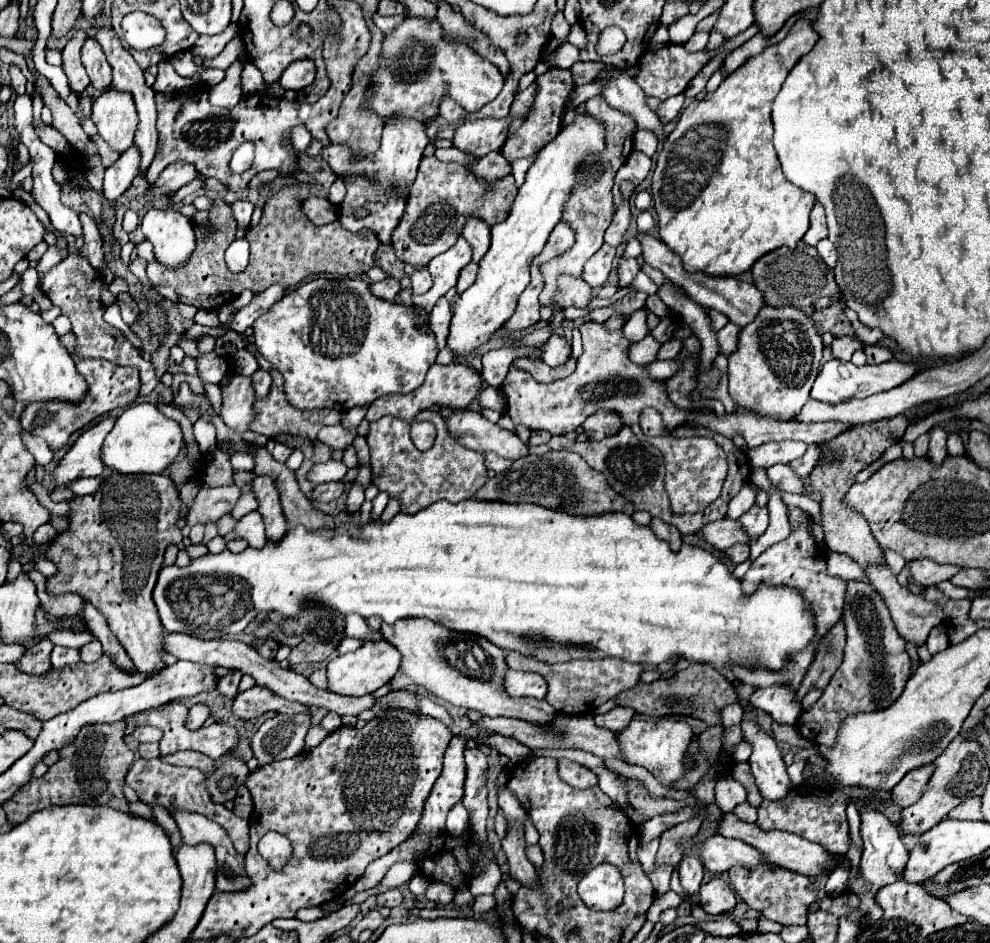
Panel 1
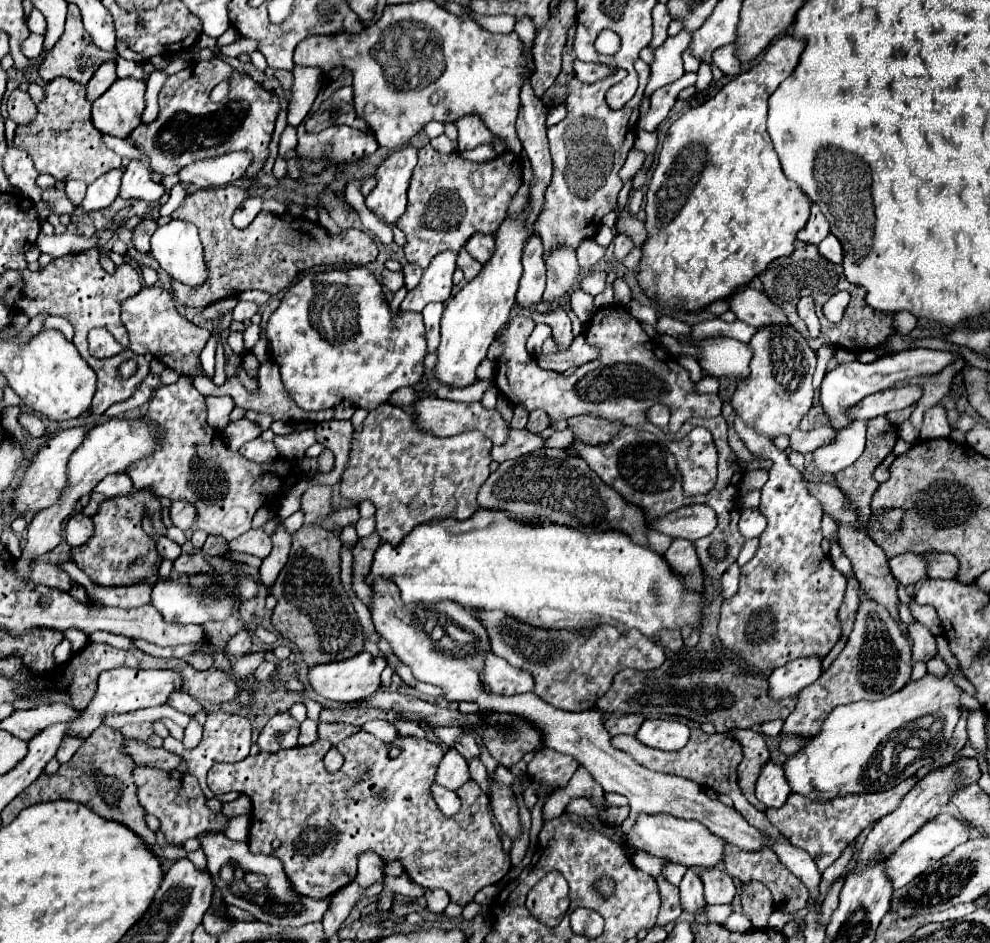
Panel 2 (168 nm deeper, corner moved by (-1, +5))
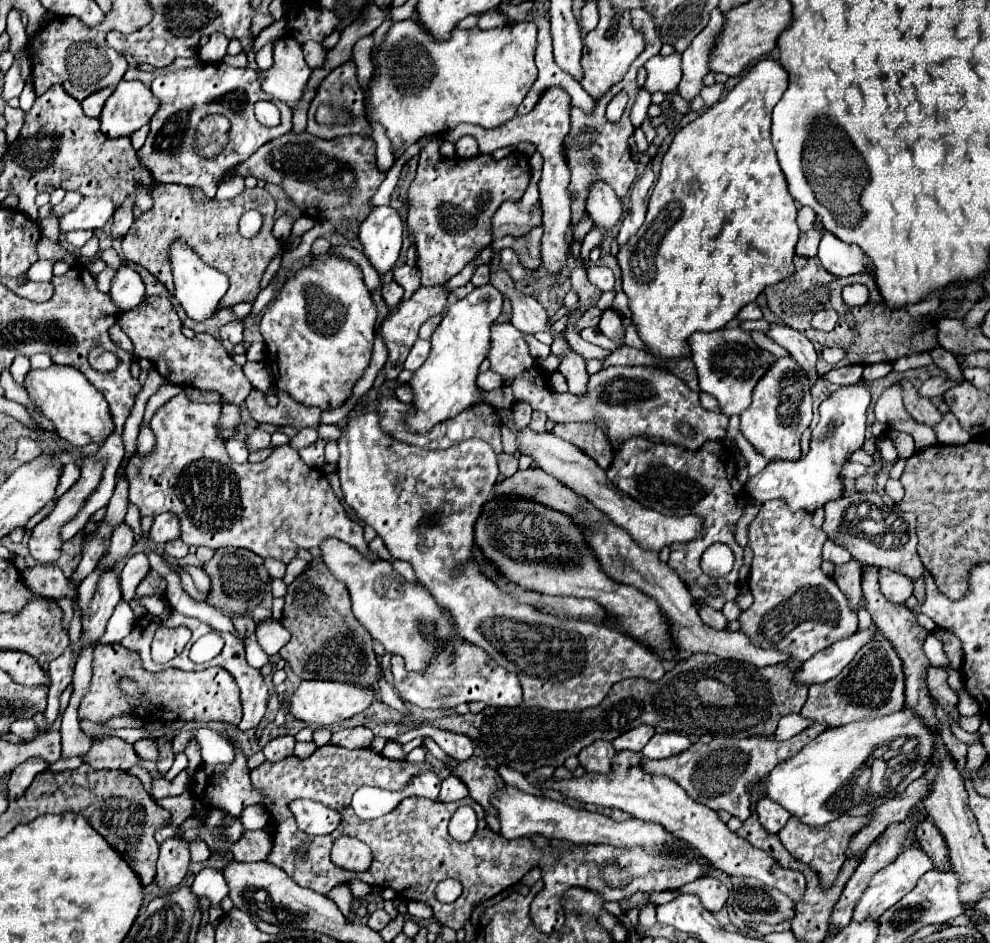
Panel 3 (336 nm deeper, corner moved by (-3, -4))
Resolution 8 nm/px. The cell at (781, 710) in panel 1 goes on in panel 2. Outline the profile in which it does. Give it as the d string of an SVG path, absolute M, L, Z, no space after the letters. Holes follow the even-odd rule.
M806 656L788 662L772 670L768 676L770 682L770 698L782 700L788 696L796 696L804 686L818 680L822 674L822 658L820 656Z

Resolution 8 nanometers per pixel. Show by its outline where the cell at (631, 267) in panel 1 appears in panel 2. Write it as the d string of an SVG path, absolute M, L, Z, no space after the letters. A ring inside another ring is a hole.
M616 234L612 242L614 242L614 256L618 260L624 260L624 256L634 248L630 236L626 236L626 234Z

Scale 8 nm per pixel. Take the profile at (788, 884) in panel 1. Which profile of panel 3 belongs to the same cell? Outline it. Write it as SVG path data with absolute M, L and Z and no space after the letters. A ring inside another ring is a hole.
M620 751L614 759L614 771L612 775L592 775L584 773L580 779L570 779L570 781L552 781L548 779L542 787L546 789L556 789L564 797L574 797L580 803L594 803L602 807L614 807L630 813L632 817L646 819L660 823L666 831L676 835L678 839L684 839L688 845L692 845L702 857L710 861L712 867L724 871L730 877L754 877L762 881L768 887L774 887L788 895L794 903L798 903L804 897L806 891L806 879L800 871L786 869L782 867L772 855L766 851L760 851L752 847L748 841L740 839L736 833L732 833L726 823L722 823L716 815L716 811L696 803L686 795L686 791L676 785L668 777L652 777L646 775L640 769L640 757L642 753L634 751Z

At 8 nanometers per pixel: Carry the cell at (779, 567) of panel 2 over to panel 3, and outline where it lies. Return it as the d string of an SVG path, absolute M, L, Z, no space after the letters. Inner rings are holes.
M784 499L762 503L760 513L748 527L748 545L754 551L748 585L754 603L738 617L740 631L748 635L750 643L786 651L792 661L802 663L856 633L856 613L850 611L834 579L820 569L824 541L826 535L812 525L812 515L804 515L802 511L792 515Z

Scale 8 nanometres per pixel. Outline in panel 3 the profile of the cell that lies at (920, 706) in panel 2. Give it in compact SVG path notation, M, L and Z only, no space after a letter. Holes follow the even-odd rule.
M908 707L880 719L826 729L766 779L766 795L806 825L826 825L842 815L866 815L922 777L934 755L936 735Z

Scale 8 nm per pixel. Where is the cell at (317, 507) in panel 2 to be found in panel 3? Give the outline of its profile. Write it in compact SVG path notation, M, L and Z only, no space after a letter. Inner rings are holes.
M184 393L166 401L152 417L150 429L156 437L156 445L148 455L134 455L126 467L128 475L128 495L134 505L138 505L140 515L160 515L170 511L178 515L182 525L180 539L194 547L244 547L260 557L274 557L288 563L298 547L314 549L324 539L336 537L350 547L356 547L360 555L370 561L380 557L368 549L362 535L362 523L348 517L331 485L324 479L324 473L308 467L298 451L288 445L276 447L266 461L238 465L230 459L226 443L216 435L216 419L220 419L220 403L192 403Z

